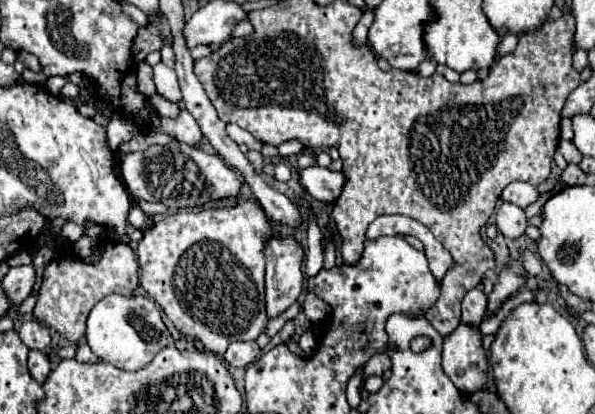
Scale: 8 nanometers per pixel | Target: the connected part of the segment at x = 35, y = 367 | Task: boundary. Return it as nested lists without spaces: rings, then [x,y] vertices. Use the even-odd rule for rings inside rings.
[[[29,350],[29,374],[41,384],[51,372],[51,366],[49,366],[49,358],[45,352],[33,352]]]

